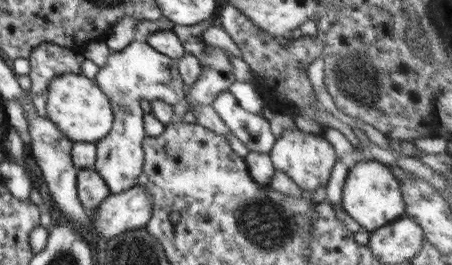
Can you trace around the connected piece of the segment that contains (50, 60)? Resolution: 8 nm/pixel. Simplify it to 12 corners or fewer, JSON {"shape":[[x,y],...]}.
{"shape":[[43,42],[28,58],[31,102],[56,76],[81,73],[84,55]]}

